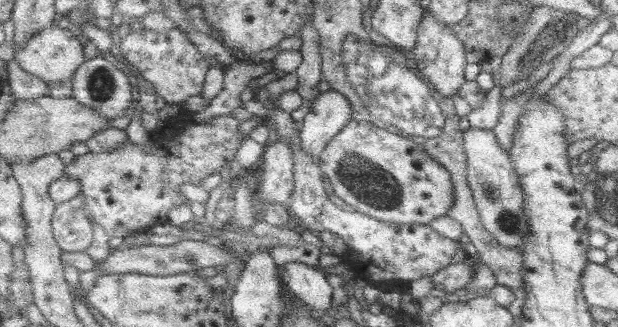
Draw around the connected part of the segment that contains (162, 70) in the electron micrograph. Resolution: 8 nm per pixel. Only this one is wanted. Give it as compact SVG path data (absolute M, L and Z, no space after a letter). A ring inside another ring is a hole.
M174 28L166 33L147 29L140 32L131 31L120 40L121 59L128 61L138 76L147 79L156 87L156 93L168 104L181 105L192 95L200 96L203 92L210 65L207 57L200 51L186 33L180 28Z

